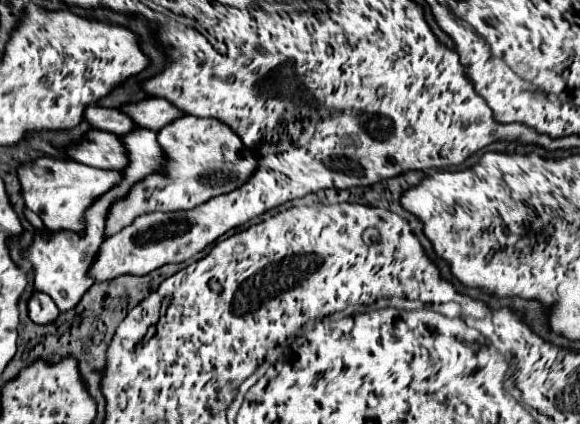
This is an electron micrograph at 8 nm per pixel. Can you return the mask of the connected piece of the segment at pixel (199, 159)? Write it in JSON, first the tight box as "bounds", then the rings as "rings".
{"bounds":[104,116,256,238],"rings":[[[180,116],[174,122],[166,124],[162,130],[158,130],[158,144],[162,146],[164,152],[164,166],[162,172],[156,174],[148,174],[144,180],[136,182],[126,196],[118,198],[106,216],[106,228],[104,234],[106,238],[114,236],[116,232],[120,232],[124,226],[128,226],[130,222],[134,222],[134,218],[142,216],[142,214],[150,214],[150,212],[174,212],[174,210],[188,210],[188,208],[196,208],[198,204],[204,204],[206,200],[218,196],[218,194],[226,194],[232,192],[234,188],[242,186],[242,182],[246,182],[246,178],[254,172],[256,160],[254,154],[250,154],[240,138],[220,120],[214,118],[196,118],[196,116]]]}

